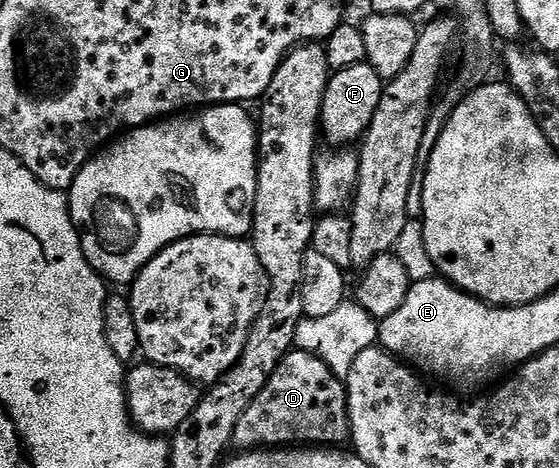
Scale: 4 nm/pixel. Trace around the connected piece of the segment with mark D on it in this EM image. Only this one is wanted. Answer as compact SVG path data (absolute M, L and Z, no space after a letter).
M292 349L284 354L277 369L269 377L265 389L251 399L249 409L237 421L233 443L240 452L256 449L291 449L296 445L343 445L350 440L351 426L347 413L347 389L344 380L335 376L333 369L308 351Z

